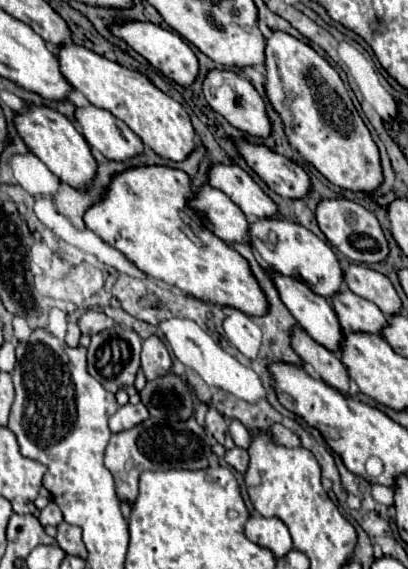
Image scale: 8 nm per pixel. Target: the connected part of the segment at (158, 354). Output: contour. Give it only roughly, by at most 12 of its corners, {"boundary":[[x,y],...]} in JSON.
{"boundary":[[159,336],[143,340],[141,368],[147,380],[173,366]]}

